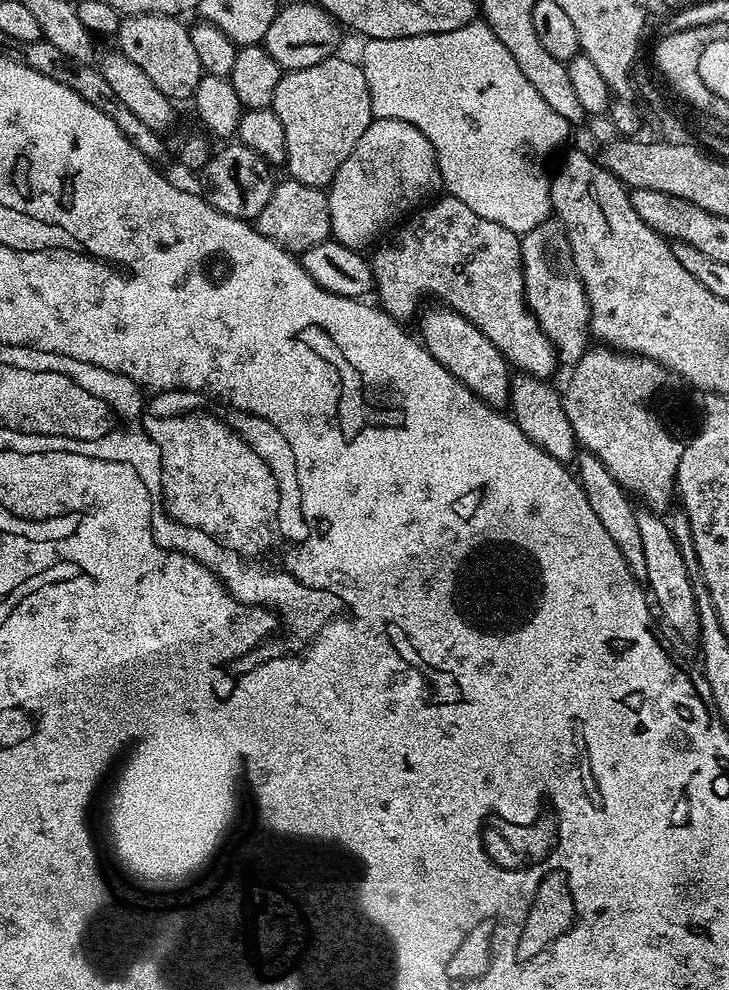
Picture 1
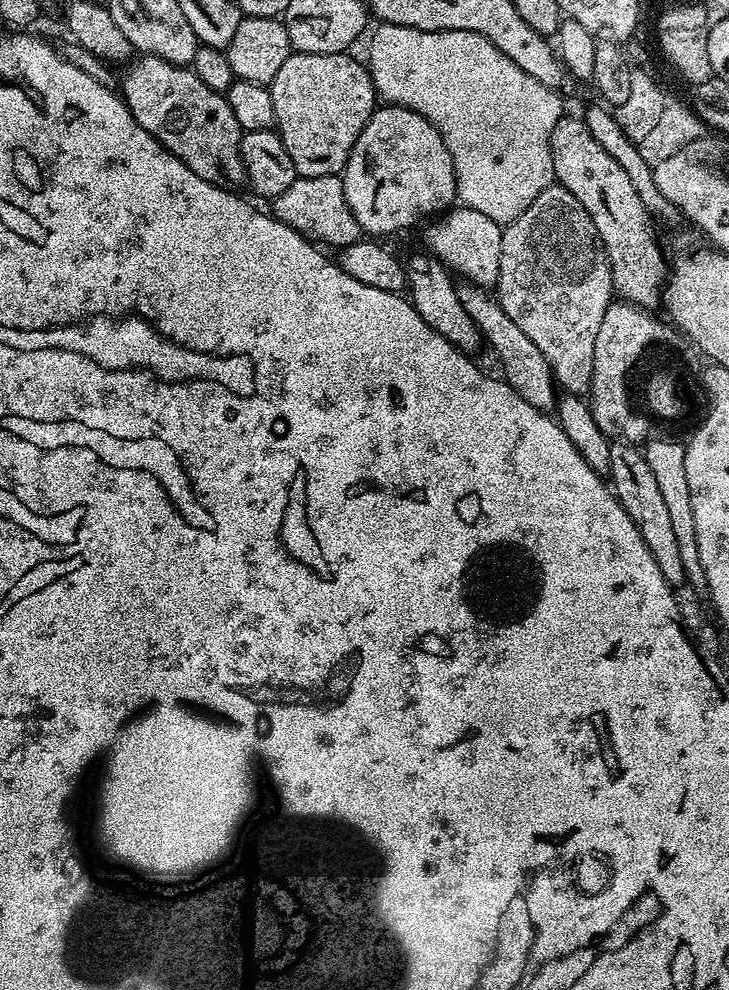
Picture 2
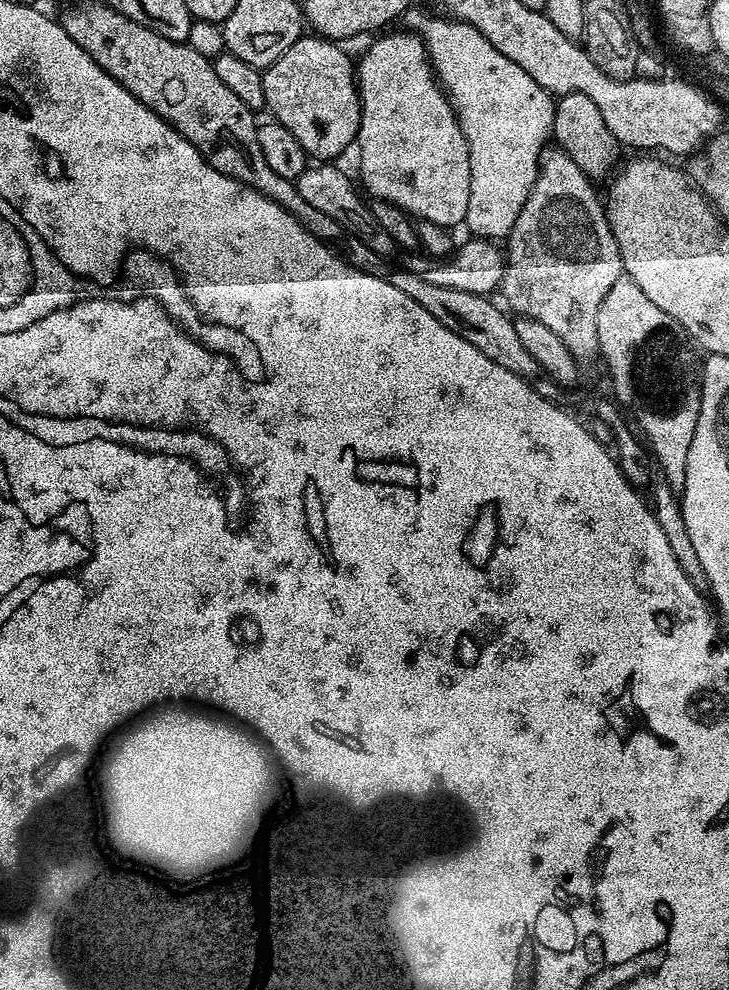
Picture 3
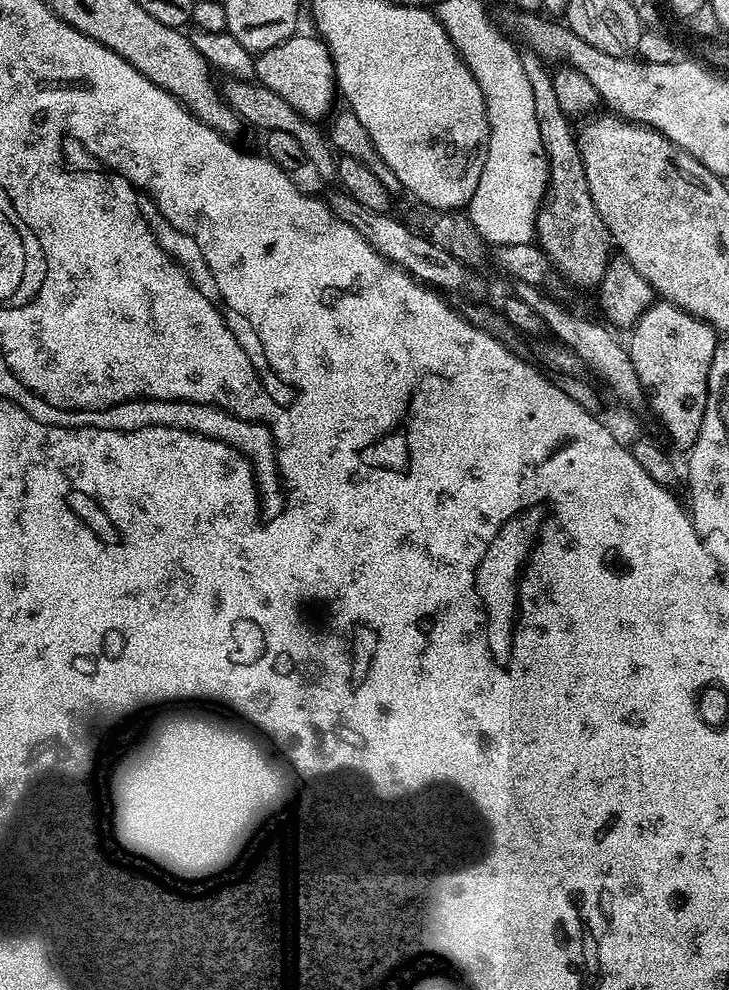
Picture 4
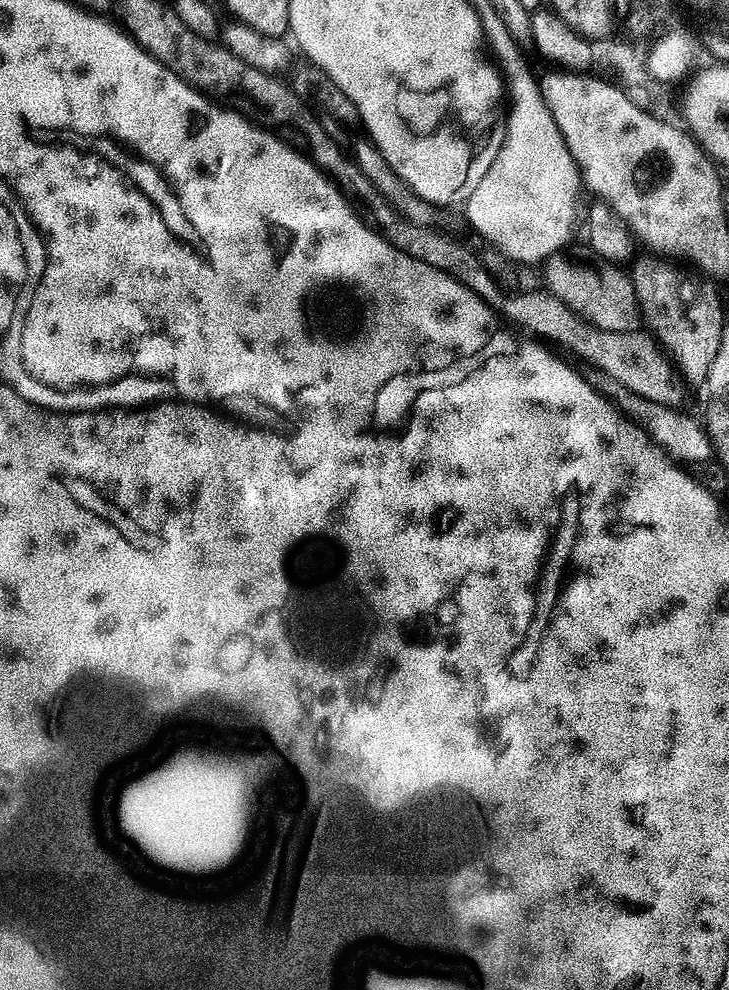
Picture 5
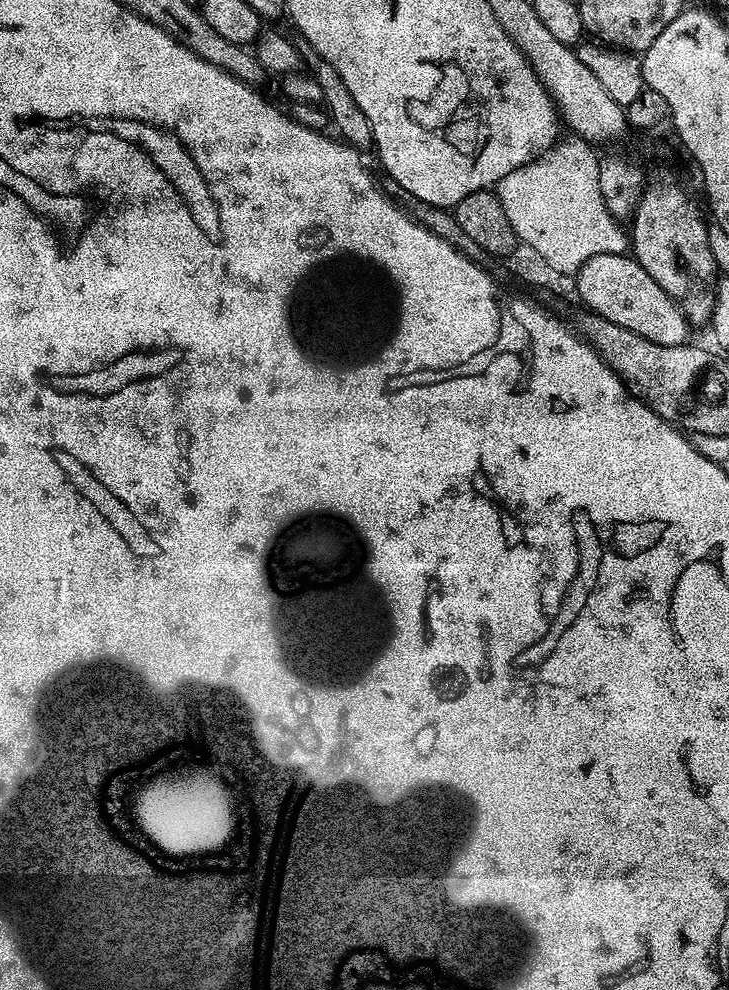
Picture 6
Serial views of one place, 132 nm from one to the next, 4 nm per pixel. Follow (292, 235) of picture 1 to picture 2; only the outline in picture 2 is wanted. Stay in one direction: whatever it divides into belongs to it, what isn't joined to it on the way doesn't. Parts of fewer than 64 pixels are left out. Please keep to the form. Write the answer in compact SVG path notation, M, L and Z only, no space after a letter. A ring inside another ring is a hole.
M339 175L322 178L301 176L290 182L290 186L286 186L286 190L282 190L282 194L278 194L271 204L271 215L313 242L343 246L362 239L358 222L344 197L344 181Z

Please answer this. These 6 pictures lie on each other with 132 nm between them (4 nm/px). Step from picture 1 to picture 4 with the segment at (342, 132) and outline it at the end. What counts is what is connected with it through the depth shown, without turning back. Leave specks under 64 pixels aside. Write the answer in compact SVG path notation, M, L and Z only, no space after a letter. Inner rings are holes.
M294 35L286 42L259 53L256 56L256 80L274 90L278 98L286 98L286 102L290 102L290 106L294 106L298 114L308 120L320 122L324 120L324 115L327 117L333 111L332 99L337 99L338 96L336 68L324 41L319 35L311 35Z

